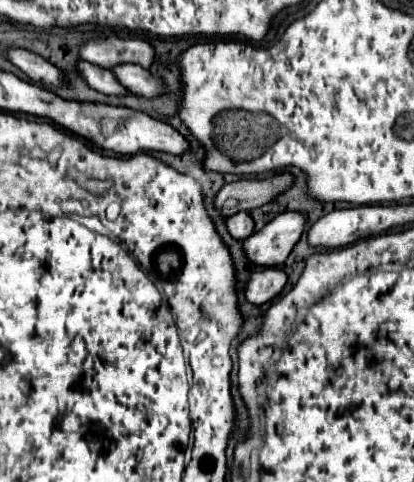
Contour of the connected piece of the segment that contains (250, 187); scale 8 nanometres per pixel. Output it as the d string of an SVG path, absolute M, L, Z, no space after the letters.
M275 174L265 180L237 180L225 184L215 198L215 206L225 212L225 216L233 216L235 212L249 212L253 208L265 206L291 188L295 182L293 174Z

